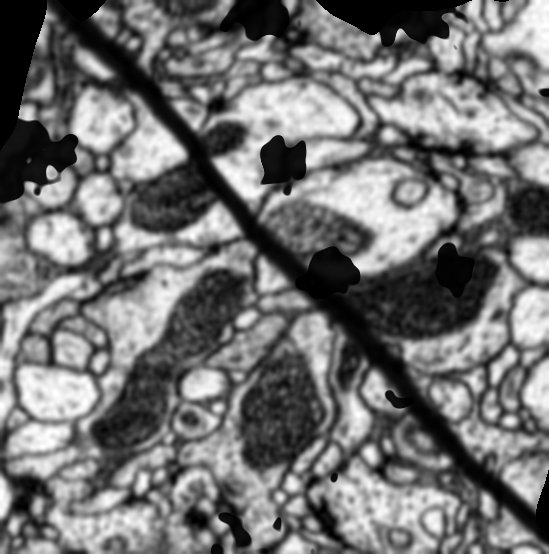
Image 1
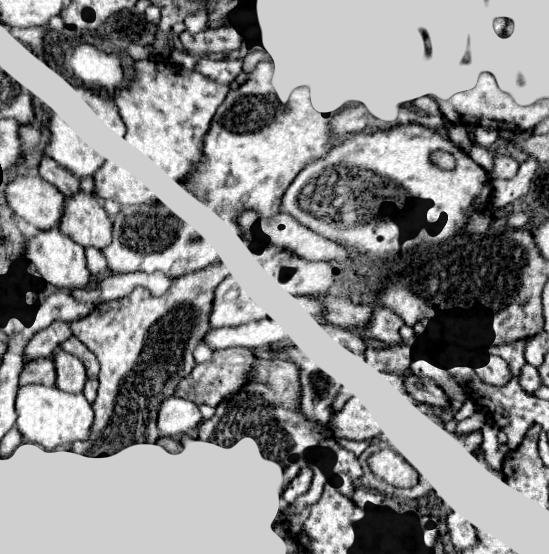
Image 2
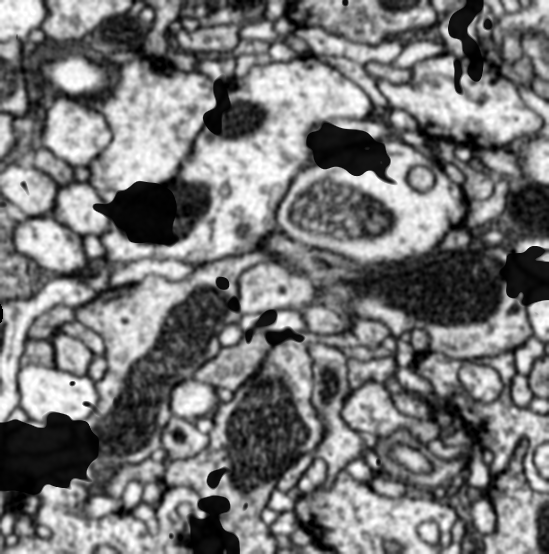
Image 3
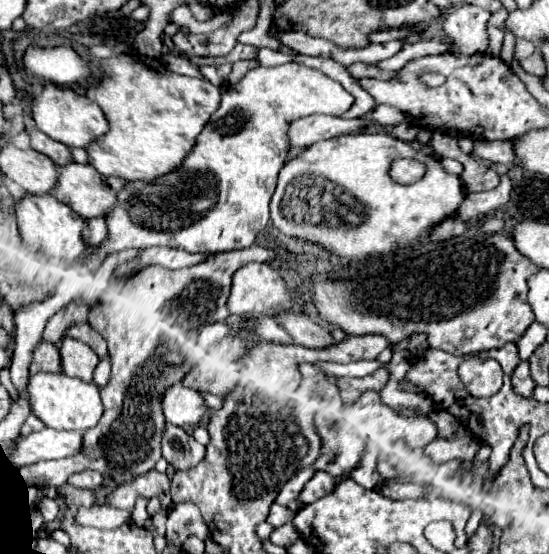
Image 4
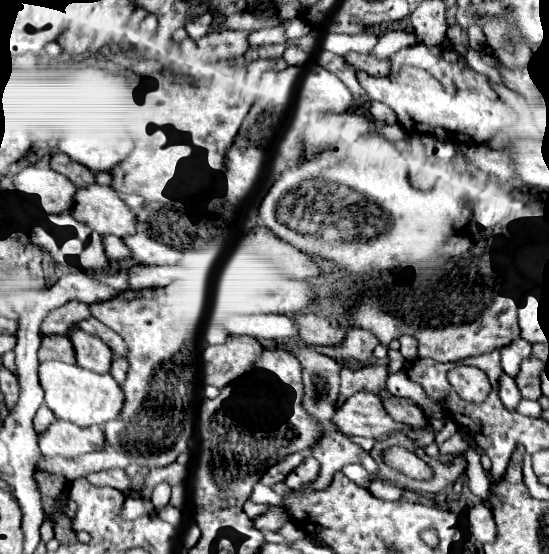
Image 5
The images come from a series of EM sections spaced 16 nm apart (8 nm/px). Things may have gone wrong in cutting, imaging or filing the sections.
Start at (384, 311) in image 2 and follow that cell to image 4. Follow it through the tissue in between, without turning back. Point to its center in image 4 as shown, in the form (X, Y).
(251, 453)

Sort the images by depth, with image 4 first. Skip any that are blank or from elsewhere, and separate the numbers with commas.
4, 1, 3, 5, 2

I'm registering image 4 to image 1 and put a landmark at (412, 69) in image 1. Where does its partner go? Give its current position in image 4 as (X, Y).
(420, 52)

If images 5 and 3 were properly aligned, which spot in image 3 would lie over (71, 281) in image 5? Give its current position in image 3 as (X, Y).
(56, 287)

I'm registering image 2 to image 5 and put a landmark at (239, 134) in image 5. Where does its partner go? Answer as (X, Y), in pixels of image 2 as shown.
(213, 120)

